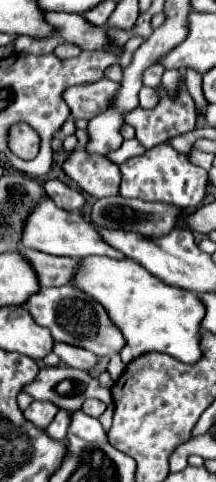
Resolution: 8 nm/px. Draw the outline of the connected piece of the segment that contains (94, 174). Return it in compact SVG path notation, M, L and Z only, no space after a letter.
M76 149L64 163L64 171L78 187L92 197L112 197L118 193L122 173L116 163L100 155L88 155L84 149Z

